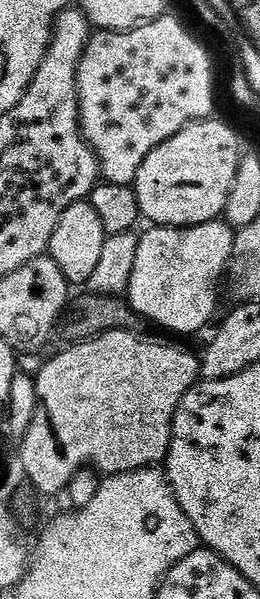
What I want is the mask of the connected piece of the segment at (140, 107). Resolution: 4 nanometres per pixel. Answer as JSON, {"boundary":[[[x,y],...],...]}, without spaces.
{"boundary":[[[163,16],[151,24],[140,26],[134,30],[97,32],[90,37],[88,44],[85,45],[85,51],[77,69],[77,103],[81,113],[81,135],[85,137],[86,144],[93,149],[93,155],[97,157],[97,168],[100,177],[105,182],[119,184],[120,186],[133,186],[137,181],[137,173],[143,164],[143,160],[147,160],[147,156],[151,156],[151,152],[155,152],[155,148],[159,148],[159,144],[171,140],[171,136],[175,136],[180,130],[185,129],[186,126],[192,123],[209,120],[214,117],[213,62],[209,59],[208,52],[185,31],[184,24],[177,18],[169,17]]]}

